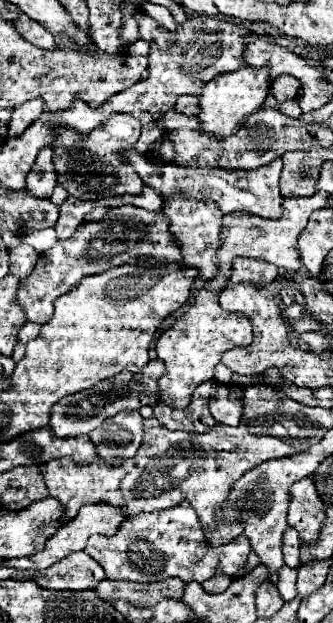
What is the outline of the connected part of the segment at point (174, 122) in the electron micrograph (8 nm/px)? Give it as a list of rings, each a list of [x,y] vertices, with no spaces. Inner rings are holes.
[[[175,109],[167,111],[167,113],[165,113],[165,119],[163,119],[163,127],[165,127],[165,129],[197,129],[197,131],[201,131],[201,129],[199,129],[199,127],[201,127],[199,123],[201,123],[201,121],[199,121],[197,115],[187,117],[187,115],[183,115],[183,113],[175,111]]]

